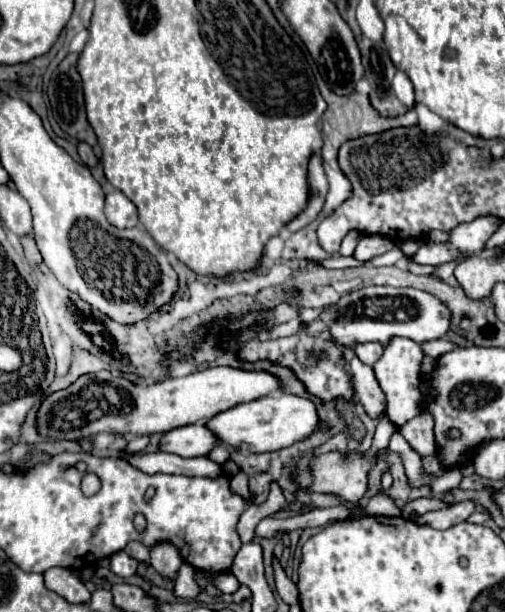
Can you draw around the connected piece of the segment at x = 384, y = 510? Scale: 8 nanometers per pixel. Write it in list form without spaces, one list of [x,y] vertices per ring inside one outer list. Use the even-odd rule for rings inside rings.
[[[376,494],[366,502],[366,510],[372,516],[398,516],[400,510],[392,504],[392,500],[384,494]]]

